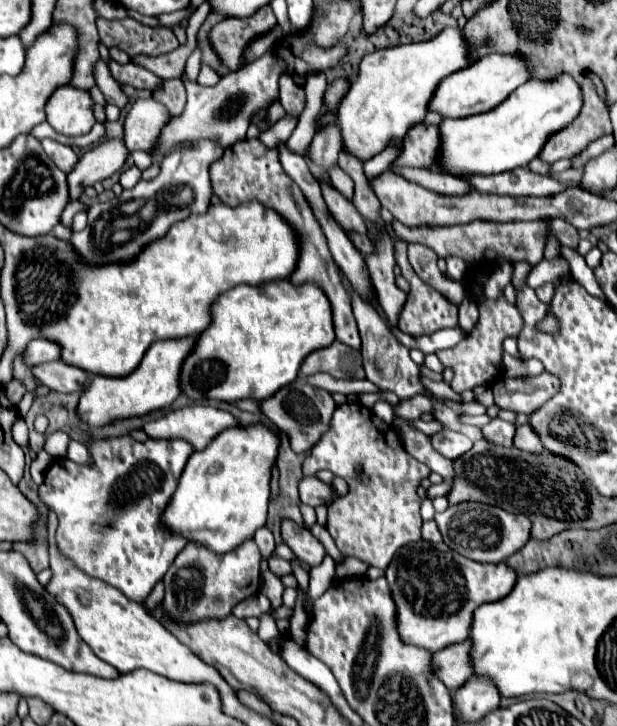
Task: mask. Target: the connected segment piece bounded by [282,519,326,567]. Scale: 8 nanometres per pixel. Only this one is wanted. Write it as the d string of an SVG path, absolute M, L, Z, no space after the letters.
M284 519L282 521L282 537L284 543L294 551L294 555L308 563L310 567L316 567L324 561L326 557L326 549L324 545L308 531L308 527L304 525L296 525L294 521Z

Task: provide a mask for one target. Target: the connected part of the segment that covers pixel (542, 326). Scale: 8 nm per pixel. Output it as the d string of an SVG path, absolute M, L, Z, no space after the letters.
M548 313L545 319L538 323L537 329L550 333L550 335L554 335L554 333L558 333L558 331L560 331L559 324L552 313Z

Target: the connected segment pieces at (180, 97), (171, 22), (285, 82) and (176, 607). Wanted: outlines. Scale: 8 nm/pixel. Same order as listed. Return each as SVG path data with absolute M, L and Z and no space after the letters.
M180 79L164 81L162 89L156 91L152 97L158 99L160 103L164 103L174 117L184 111L184 97L186 97L186 93L184 93L184 85L182 85Z
M188 7L186 11L178 11L178 13L172 13L172 15L164 15L164 17L158 17L160 23L164 23L164 27L174 27L174 25L180 25L184 19L190 19L190 15L194 13L194 7Z
M290 75L280 77L280 103L286 109L286 113L292 117L300 117L300 113L304 111L306 105L304 89L298 87Z
M252 539L222 555L204 545L188 543L164 575L166 595L162 605L172 619L184 623L228 617L234 605L260 589L260 561L262 555Z

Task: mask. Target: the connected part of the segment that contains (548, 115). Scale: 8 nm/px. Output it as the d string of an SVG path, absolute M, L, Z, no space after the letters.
M558 73L552 79L532 79L516 89L504 103L496 109L466 119L444 119L442 131L442 157L434 171L456 173L480 173L496 175L508 169L526 167L542 147L548 137L568 127L582 109L582 89L568 75Z

